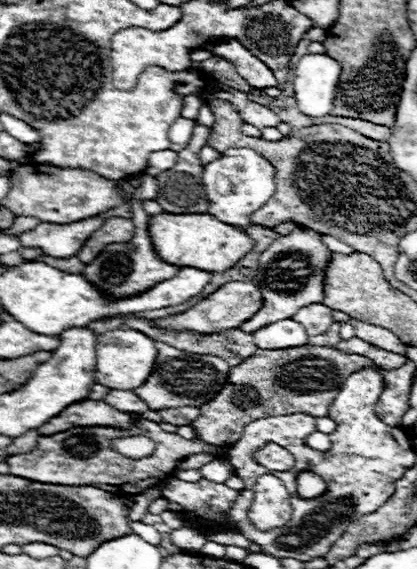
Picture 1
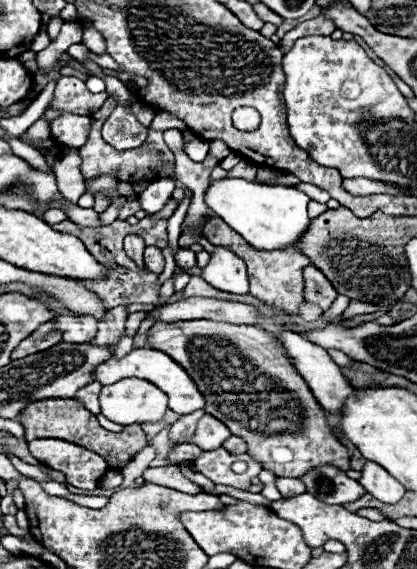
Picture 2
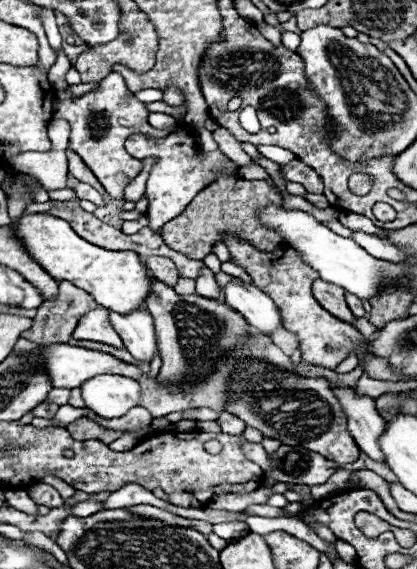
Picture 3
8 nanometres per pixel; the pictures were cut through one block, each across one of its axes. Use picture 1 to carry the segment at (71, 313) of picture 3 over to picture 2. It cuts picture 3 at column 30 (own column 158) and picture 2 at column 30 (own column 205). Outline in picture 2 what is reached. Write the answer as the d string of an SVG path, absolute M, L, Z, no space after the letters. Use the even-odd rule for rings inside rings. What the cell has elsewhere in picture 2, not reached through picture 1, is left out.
M50 320L46 324L42 324L36 332L32 332L26 340L20 342L20 346L12 352L12 358L24 358L28 354L36 354L42 350L48 350L52 346L56 346L58 342L62 342L62 332L54 328L56 320Z

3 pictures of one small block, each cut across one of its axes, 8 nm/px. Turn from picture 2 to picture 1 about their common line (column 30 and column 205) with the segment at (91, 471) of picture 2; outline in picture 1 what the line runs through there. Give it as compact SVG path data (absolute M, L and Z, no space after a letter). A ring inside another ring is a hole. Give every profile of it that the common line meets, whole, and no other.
M138 420L134 428L130 430L116 430L116 428L70 428L66 432L58 432L52 436L40 436L38 446L20 456L8 456L6 464L10 466L10 474L28 478L32 482L44 482L44 484L62 484L62 486L96 486L102 490L108 490L112 494L140 494L142 490L150 486L158 486L170 472L178 466L180 460L210 452L216 456L226 456L230 452L230 446L214 446L200 438L186 440L178 434L164 432L156 422L150 420ZM142 434L154 440L156 450L144 458L144 460L132 460L128 456L120 456L112 450L114 438L134 436Z

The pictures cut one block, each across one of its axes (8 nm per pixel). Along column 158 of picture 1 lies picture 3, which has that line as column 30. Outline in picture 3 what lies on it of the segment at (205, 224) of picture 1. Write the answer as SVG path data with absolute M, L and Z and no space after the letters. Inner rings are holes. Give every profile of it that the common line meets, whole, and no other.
M24 214L12 224L12 232L24 244L32 260L36 260L36 264L40 264L50 276L56 280L68 280L86 290L100 306L118 314L130 314L132 310L144 306L144 300L150 294L150 278L138 260L138 254L134 258L134 252L130 250L114 252L94 246L80 238L66 220L50 214Z

